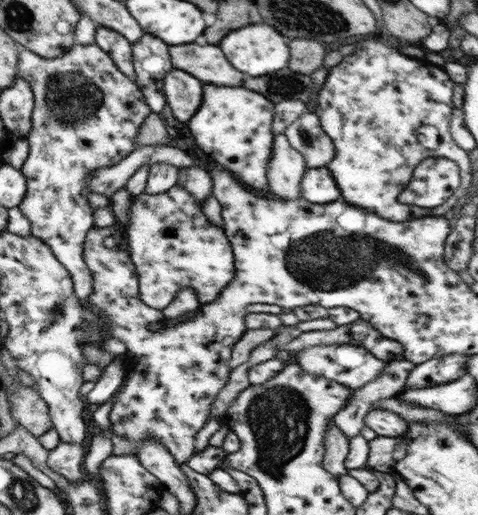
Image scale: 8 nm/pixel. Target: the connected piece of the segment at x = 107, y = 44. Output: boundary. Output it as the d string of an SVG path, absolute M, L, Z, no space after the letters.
M98 26L95 32L95 43L104 49L114 61L114 64L135 82L136 75L132 64L133 44L119 32L106 27Z

